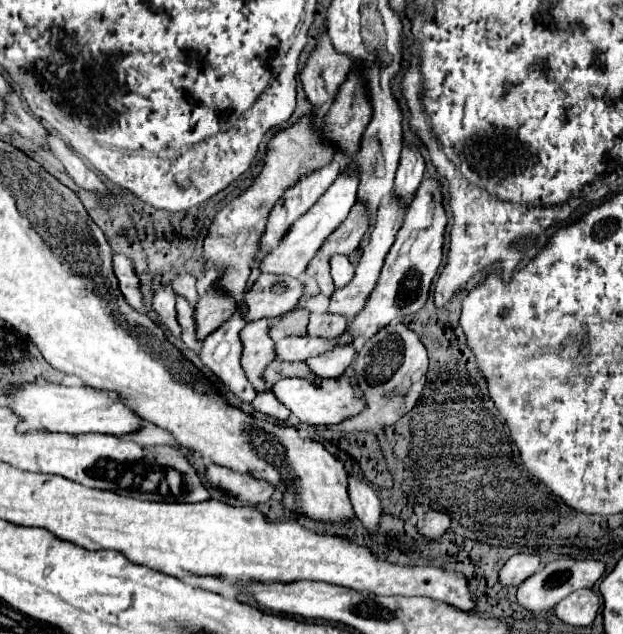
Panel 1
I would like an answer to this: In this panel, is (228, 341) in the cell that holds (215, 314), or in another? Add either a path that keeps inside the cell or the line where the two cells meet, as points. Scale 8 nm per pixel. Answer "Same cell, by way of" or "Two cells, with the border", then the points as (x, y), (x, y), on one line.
Two cells, with the border (201, 344), (206, 340), (207, 336), (210, 336), (230, 319), (237, 311), (237, 308)

